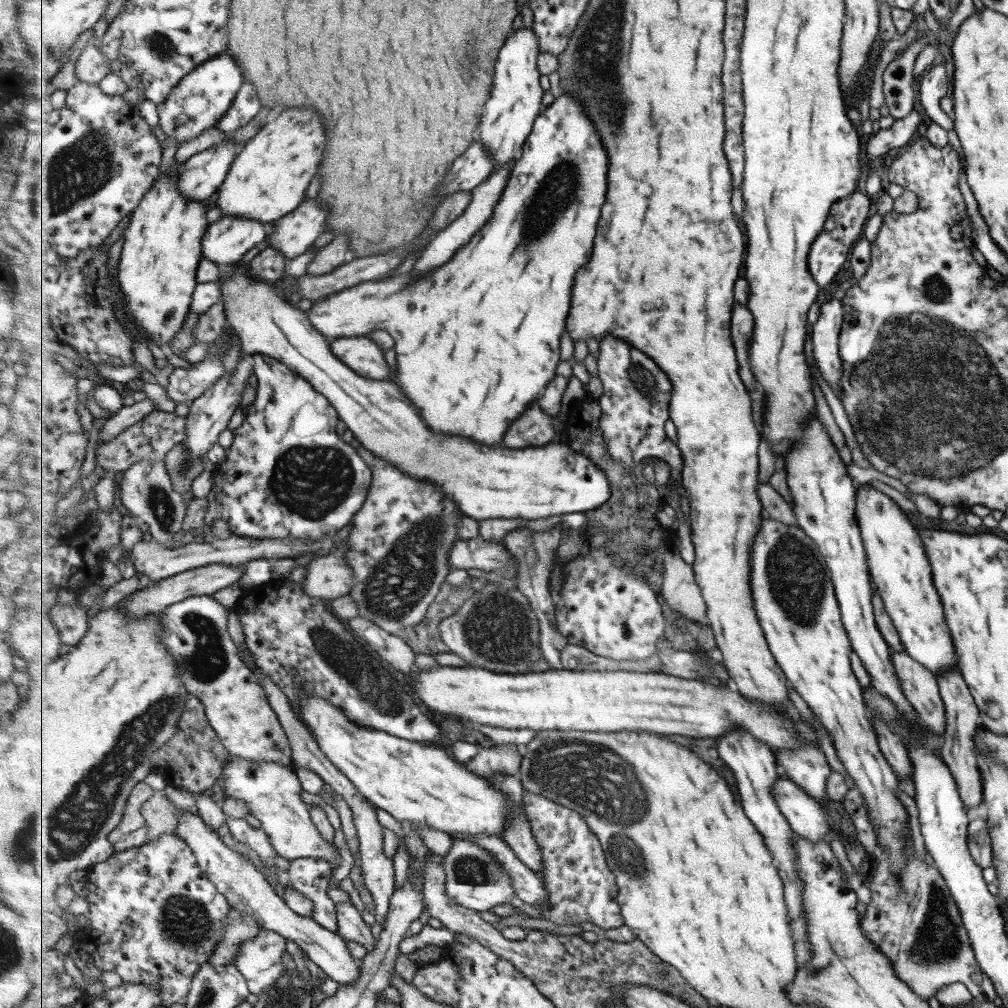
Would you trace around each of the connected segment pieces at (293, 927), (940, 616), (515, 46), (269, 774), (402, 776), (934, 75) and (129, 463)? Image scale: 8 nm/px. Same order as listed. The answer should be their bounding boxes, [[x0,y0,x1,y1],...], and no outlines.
[[178,811,363,985],[858,483,958,676],[478,28,547,170],[225,754,339,862],[302,692,512,837],[919,63,954,131],[95,409,188,474]]

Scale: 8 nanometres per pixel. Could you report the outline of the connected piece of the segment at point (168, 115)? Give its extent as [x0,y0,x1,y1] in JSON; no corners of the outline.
[157,53,246,143]

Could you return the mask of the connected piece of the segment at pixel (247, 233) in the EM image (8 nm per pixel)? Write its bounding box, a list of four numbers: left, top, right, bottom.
[204,215,270,267]

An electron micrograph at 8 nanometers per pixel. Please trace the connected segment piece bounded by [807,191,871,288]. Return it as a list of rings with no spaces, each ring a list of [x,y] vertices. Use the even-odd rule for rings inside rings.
[[[854,192],[842,200],[832,203],[829,216],[820,234],[812,242],[811,250],[807,257],[807,266],[814,282],[820,288],[826,288],[851,254],[855,243],[864,237],[864,229],[867,224],[868,211],[870,209],[870,197],[864,192]]]

